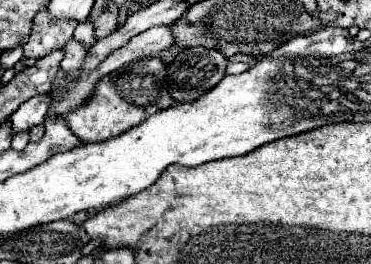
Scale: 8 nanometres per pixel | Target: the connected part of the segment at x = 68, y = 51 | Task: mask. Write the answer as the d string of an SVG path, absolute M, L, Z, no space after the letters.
M71 38L63 48L63 60L61 60L61 70L65 72L65 76L75 76L79 66L81 66L81 60L85 58L85 44L77 42L75 38Z

